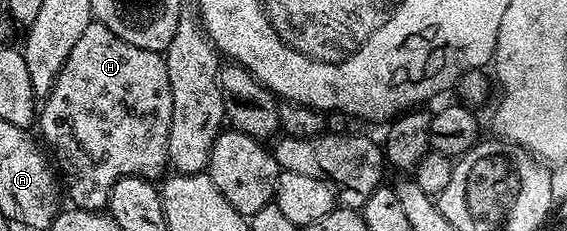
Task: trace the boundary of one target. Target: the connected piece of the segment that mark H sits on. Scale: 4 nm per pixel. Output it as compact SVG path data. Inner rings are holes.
M96 21L89 23L87 30L83 33L83 37L79 37L79 42L75 45L75 49L71 49L71 57L67 57L63 69L57 74L57 80L51 89L51 93L44 96L43 102L40 104L39 127L40 123L42 135L40 135L40 138L42 140L45 138L46 141L49 142L50 148L48 147L48 150L55 160L55 167L59 172L59 179L63 184L64 194L67 196L68 201L70 199L70 204L72 204L73 207L82 207L85 211L101 211L102 209L108 208L111 189L123 177L138 175L140 179L148 179L150 181L160 180L170 166L171 81L167 77L167 65L165 64L164 54L159 51L152 51L151 49L128 44L127 41L123 41L121 37L117 37L115 33L101 23Z

